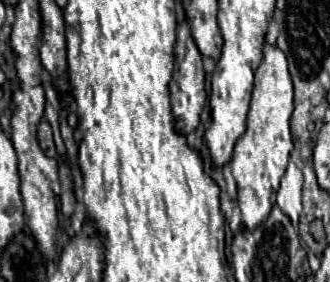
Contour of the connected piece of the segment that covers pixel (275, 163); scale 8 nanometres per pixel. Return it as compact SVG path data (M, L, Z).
M263 43L263 59L255 69L255 87L251 97L251 107L247 115L247 131L235 145L231 171L239 189L239 209L241 223L247 229L255 229L267 219L271 207L275 205L275 195L279 181L285 175L289 153L293 151L293 139L289 131L289 119L293 113L293 83L287 69L287 59L277 45Z

